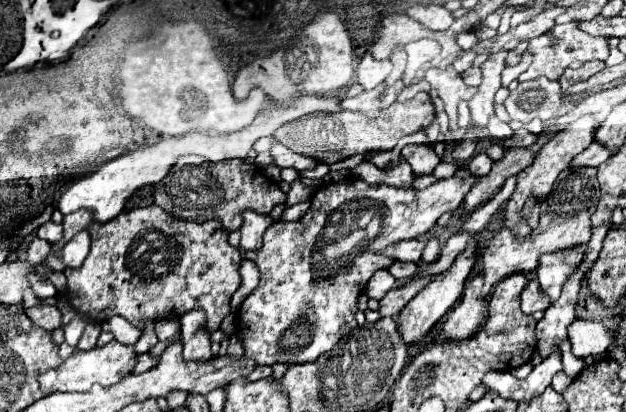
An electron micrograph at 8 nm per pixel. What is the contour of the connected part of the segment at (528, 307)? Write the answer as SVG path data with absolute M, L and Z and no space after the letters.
M529 279L527 287L521 293L521 309L523 309L523 313L531 315L535 311L545 311L549 305L551 305L551 301L547 301L547 297L543 297L539 293L539 283L535 279Z

